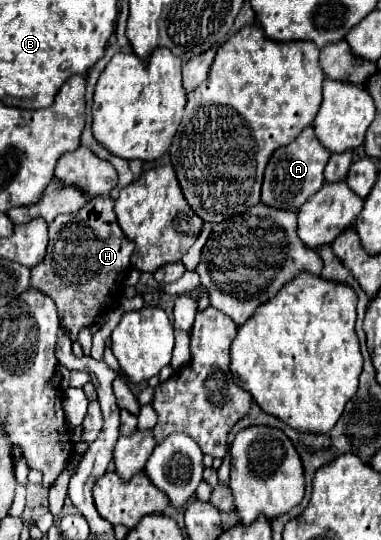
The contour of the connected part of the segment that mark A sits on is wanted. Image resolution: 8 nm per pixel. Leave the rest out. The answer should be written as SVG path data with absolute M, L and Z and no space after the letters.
M312 125L306 127L300 133L300 137L296 137L296 141L272 153L266 165L264 181L262 181L262 203L274 209L288 209L288 211L300 209L304 201L308 201L308 197L312 197L324 185L322 173L324 173L328 159L330 159L330 153L316 137L314 127Z

